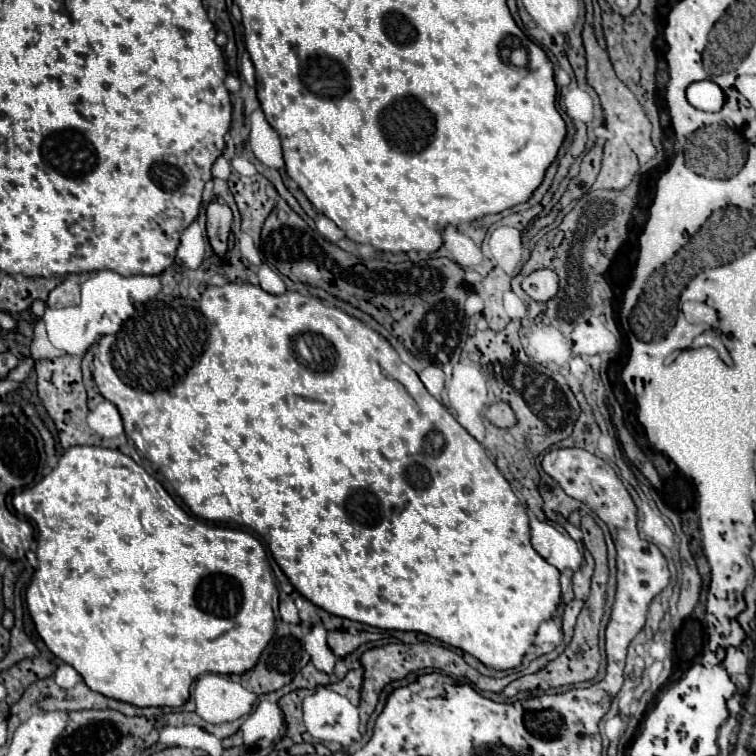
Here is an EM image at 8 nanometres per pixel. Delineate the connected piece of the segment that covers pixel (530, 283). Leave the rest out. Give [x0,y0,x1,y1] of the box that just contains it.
[523,269,557,301]

